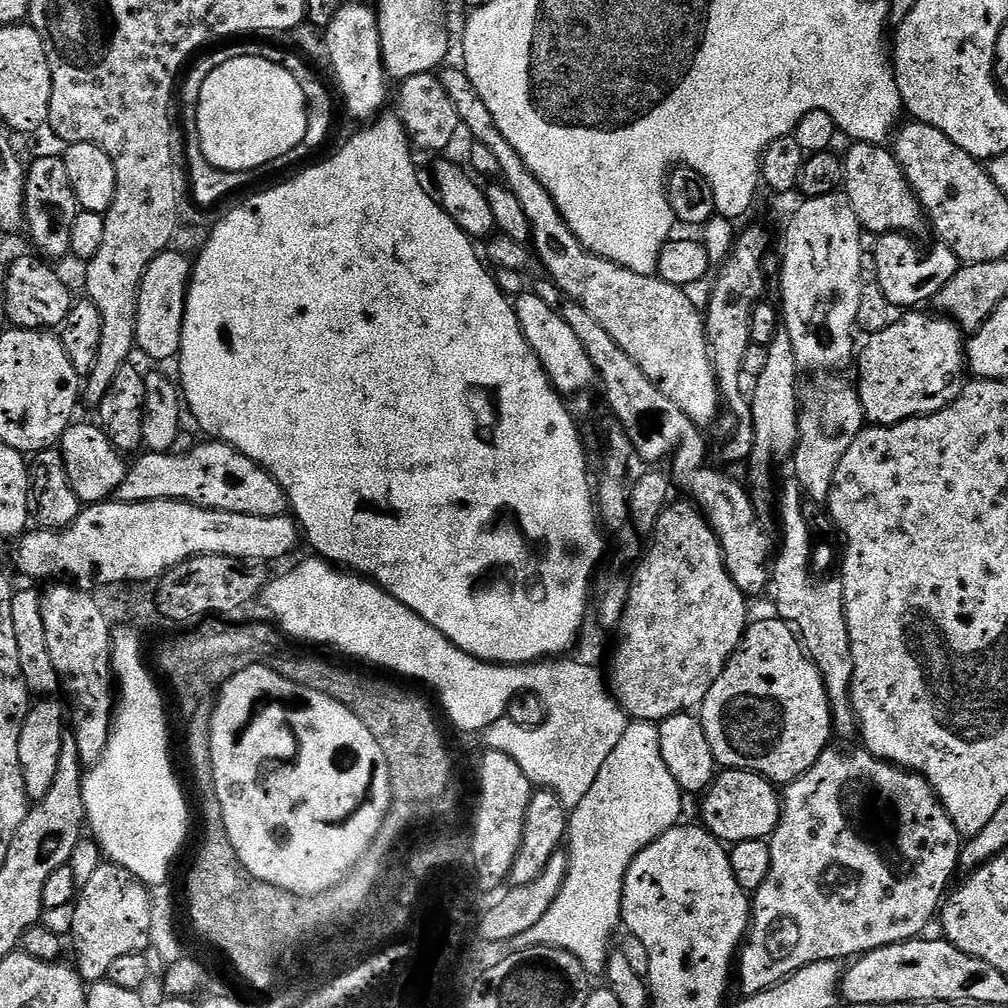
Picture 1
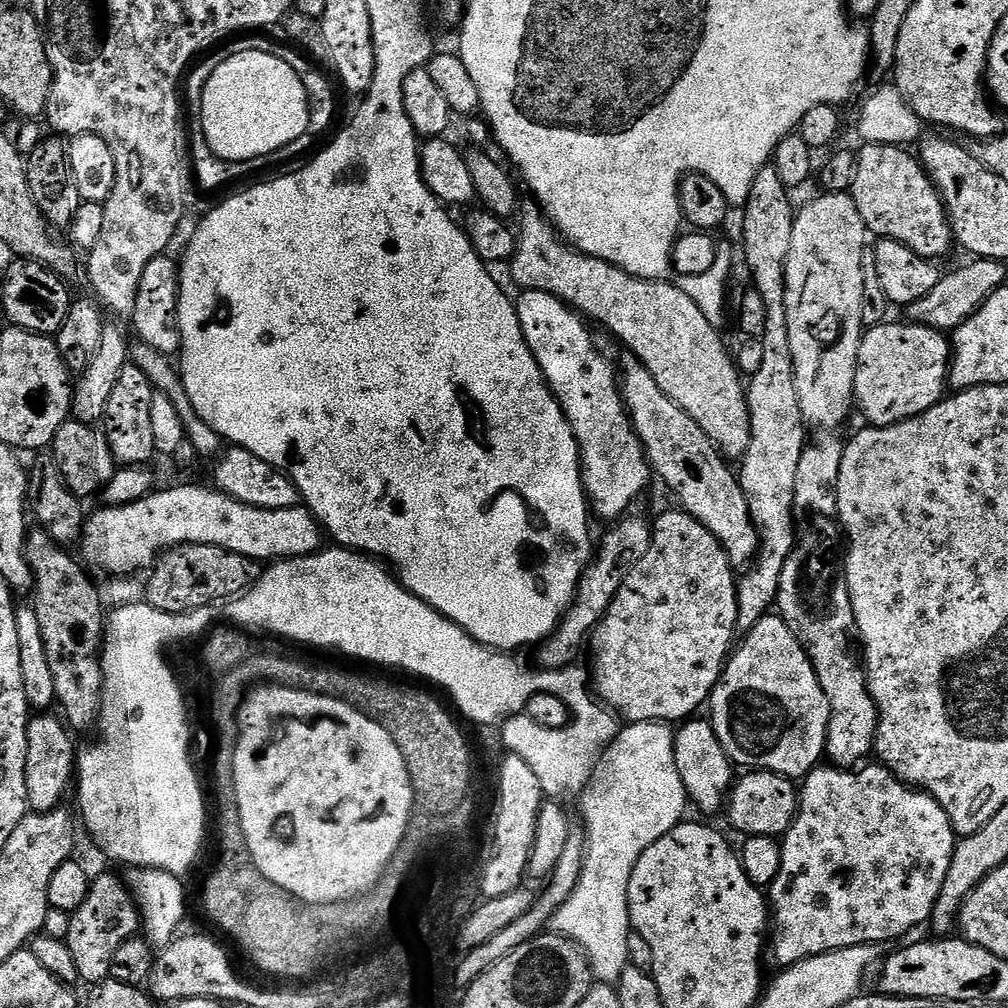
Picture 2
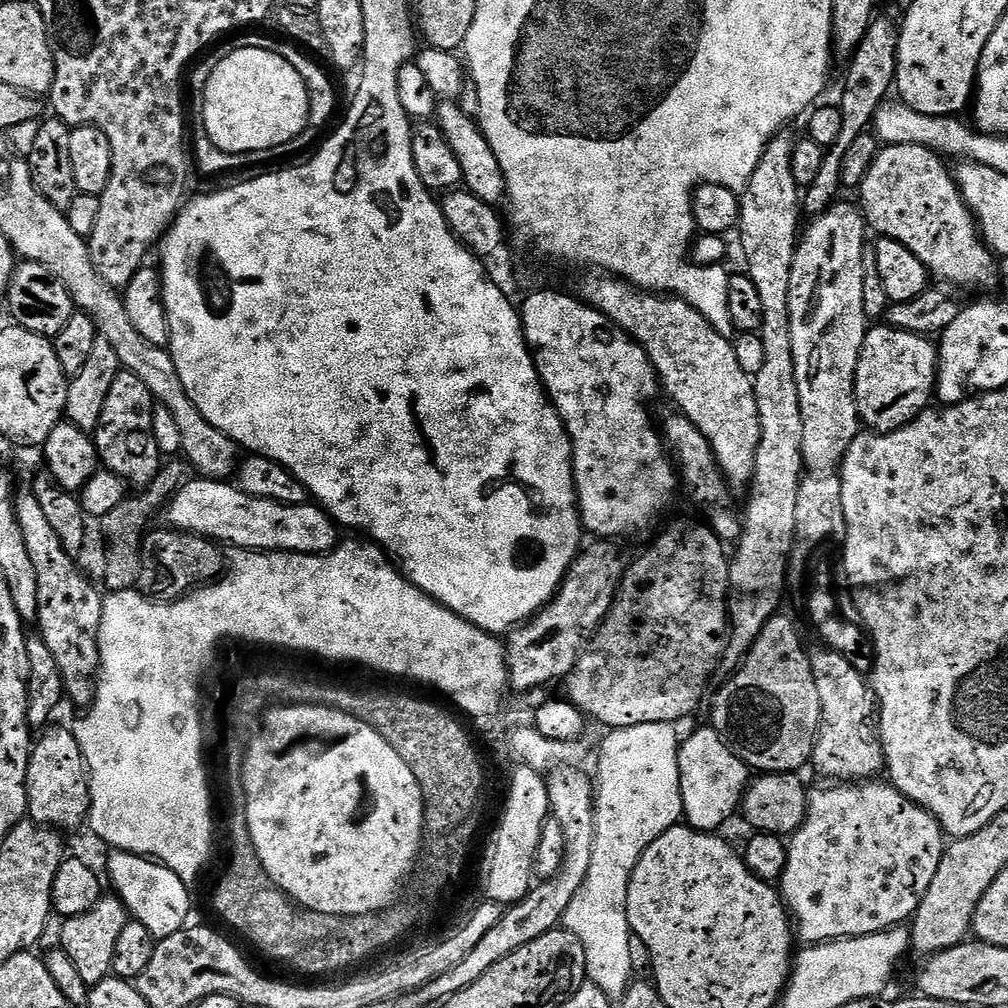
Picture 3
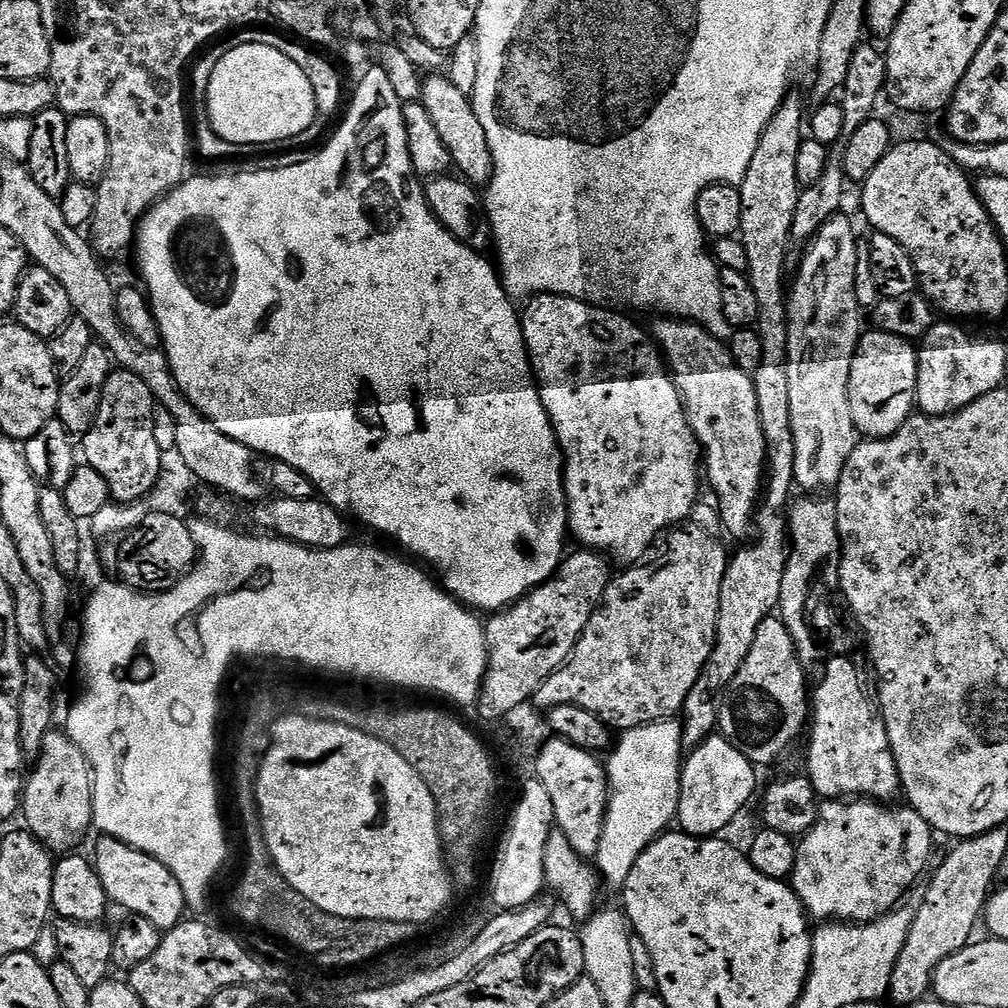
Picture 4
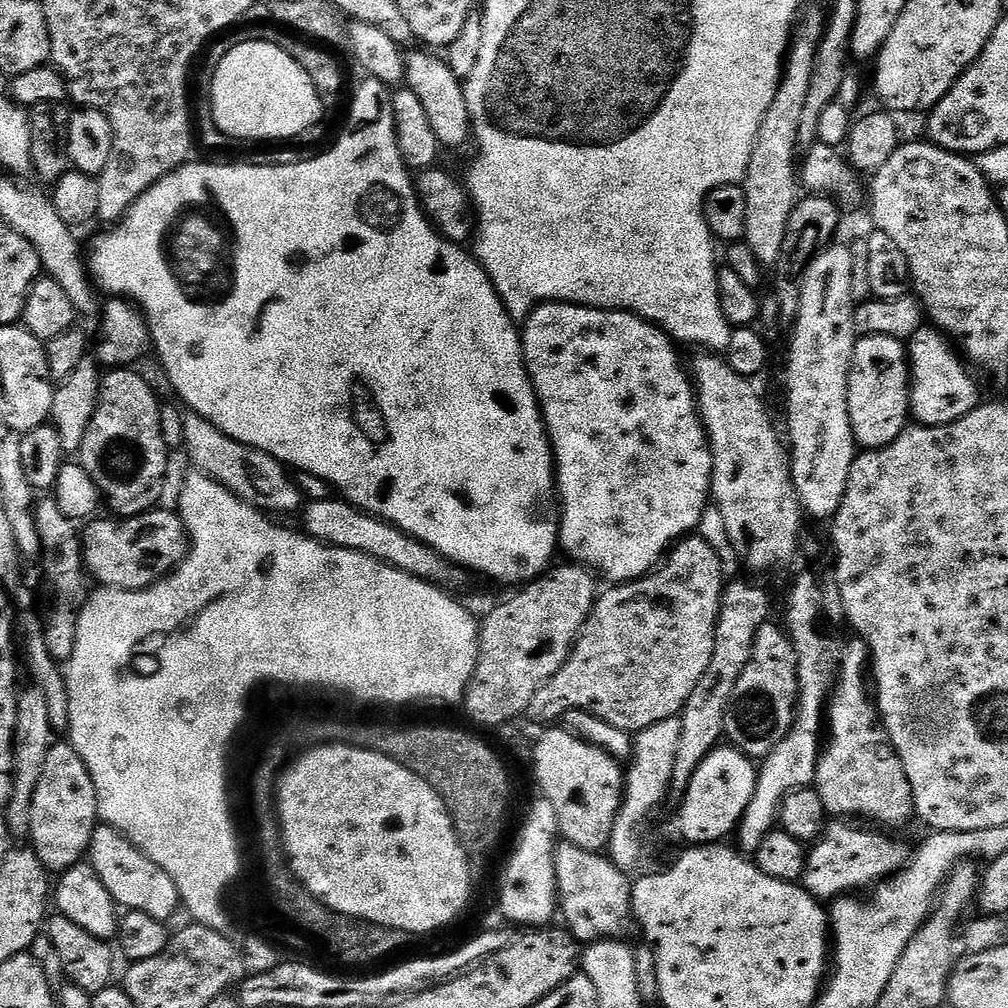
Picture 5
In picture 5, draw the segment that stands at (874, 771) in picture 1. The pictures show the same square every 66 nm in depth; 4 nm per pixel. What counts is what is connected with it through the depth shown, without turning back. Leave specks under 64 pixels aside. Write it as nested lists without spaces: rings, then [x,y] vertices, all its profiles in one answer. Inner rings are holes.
[[[829,823],[823,836],[811,845],[808,852],[802,887],[821,902],[831,902],[842,896],[859,893],[859,888],[871,889],[908,865],[910,847],[906,841],[895,840],[892,837],[895,835],[884,830],[873,830],[868,826],[855,828],[852,824],[855,823]]]

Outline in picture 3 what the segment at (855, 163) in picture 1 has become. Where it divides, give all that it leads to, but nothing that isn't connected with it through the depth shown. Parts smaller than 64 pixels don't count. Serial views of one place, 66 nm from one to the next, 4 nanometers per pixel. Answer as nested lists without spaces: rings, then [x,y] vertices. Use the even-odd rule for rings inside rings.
[[[890,144],[881,147],[858,189],[858,204],[862,215],[871,231],[873,228],[880,232],[876,234],[883,239],[906,246],[914,258],[924,263],[924,268],[933,281],[945,285],[957,284],[960,288],[967,284],[972,288],[992,288],[996,284],[997,257],[986,247],[972,212],[960,196],[955,175],[943,163],[947,164],[937,153],[917,144]]]

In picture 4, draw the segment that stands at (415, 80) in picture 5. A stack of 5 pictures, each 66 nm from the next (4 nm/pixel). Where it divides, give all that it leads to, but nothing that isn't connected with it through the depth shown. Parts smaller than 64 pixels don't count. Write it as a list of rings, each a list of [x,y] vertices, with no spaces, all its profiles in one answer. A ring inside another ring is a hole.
[[[444,74],[429,75],[420,91],[419,103],[423,104],[426,114],[430,114],[446,150],[450,150],[455,171],[469,184],[487,186],[492,180],[494,158],[490,154],[490,142],[486,142],[486,130],[482,130],[482,122],[478,122],[478,114],[474,114],[469,93],[446,77]]]

